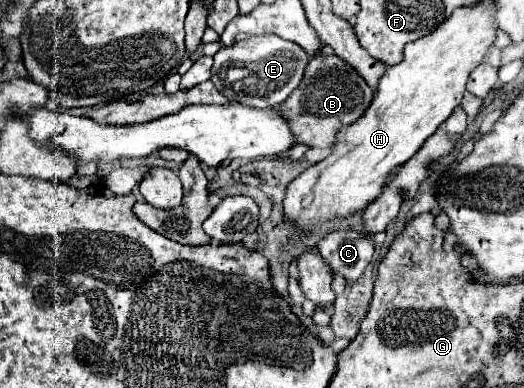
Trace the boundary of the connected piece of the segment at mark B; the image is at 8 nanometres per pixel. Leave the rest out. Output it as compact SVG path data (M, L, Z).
M316 54L316 58L310 58L304 78L300 86L278 106L274 108L278 114L284 114L288 118L288 126L292 126L292 134L296 134L296 142L306 146L318 146L328 148L332 146L336 132L358 120L364 110L368 108L372 100L372 88L344 62L342 58L336 58L336 54Z

